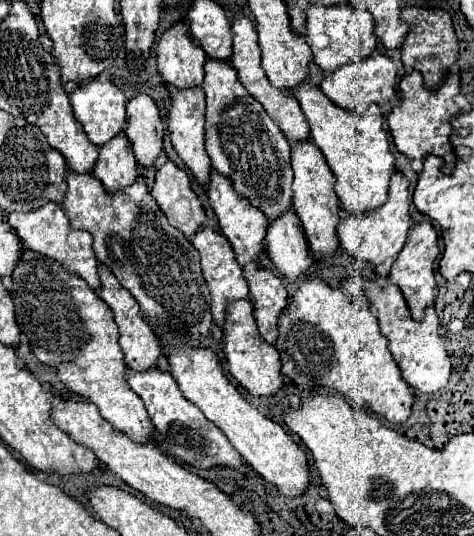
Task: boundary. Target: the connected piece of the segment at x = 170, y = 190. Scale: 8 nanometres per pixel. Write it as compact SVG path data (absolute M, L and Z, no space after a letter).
M171 159L157 169L151 195L167 215L169 223L187 237L191 237L193 231L197 231L205 221L205 209L191 189L189 175Z

